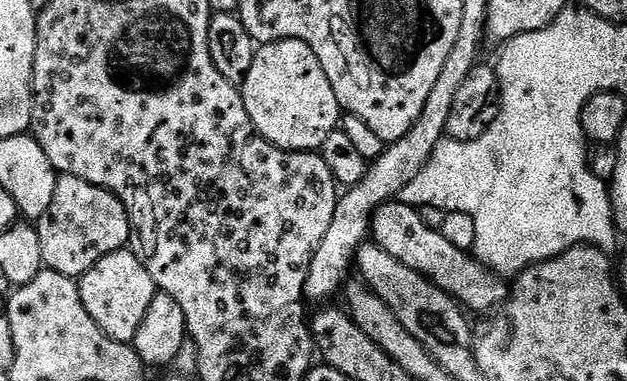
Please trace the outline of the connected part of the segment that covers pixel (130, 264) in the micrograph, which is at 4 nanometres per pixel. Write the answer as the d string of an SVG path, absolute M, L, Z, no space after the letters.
M123 250L100 258L100 262L78 280L78 289L84 310L88 310L92 322L100 326L103 334L121 344L133 345L136 330L140 330L140 322L144 322L144 314L148 314L156 291L152 274L144 270L137 254L133 250Z

